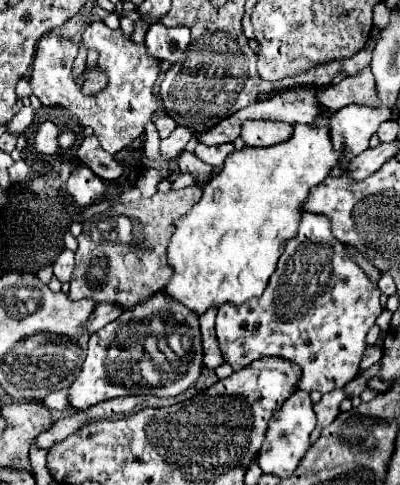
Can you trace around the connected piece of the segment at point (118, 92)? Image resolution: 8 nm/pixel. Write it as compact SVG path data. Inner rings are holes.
M91 22L83 32L81 42L71 42L55 34L43 36L35 52L29 84L33 88L33 94L41 100L43 106L59 104L67 108L73 116L79 118L83 126L93 128L101 146L109 154L115 154L121 148L129 146L137 136L141 136L145 124L153 120L153 114L163 110L161 96L155 96L152 90L157 74L159 74L159 60L147 56L143 44L127 40L121 30L111 30L103 22ZM81 44L87 50L97 50L99 68L107 74L105 90L93 96L83 94L81 84L73 78L73 62L77 58L77 50Z

